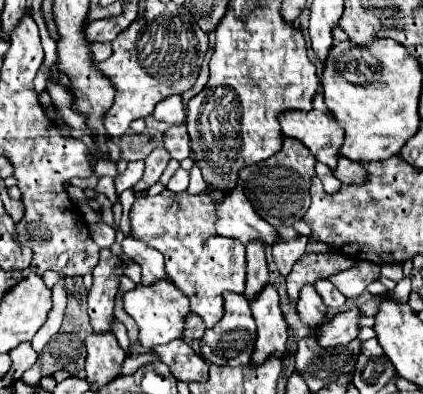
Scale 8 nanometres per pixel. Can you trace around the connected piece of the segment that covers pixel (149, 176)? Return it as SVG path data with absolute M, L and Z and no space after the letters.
M156 147L148 157L146 157L146 169L144 169L144 175L142 179L134 185L134 191L144 191L148 187L152 187L154 183L158 183L166 163L170 161L170 155L164 147Z

